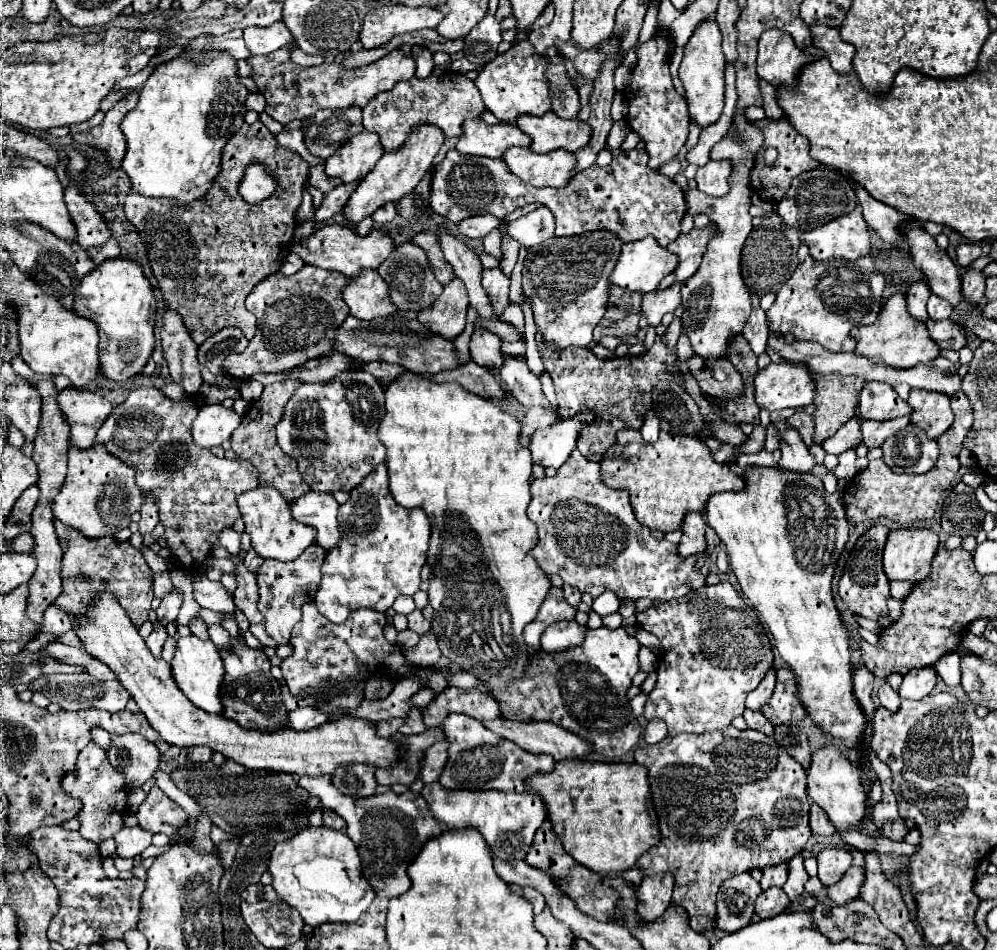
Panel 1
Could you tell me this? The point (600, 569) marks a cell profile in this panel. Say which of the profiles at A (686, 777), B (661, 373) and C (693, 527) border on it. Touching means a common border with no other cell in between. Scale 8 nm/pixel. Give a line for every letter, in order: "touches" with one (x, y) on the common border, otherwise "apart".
A: apart
B: touches (585, 457)
C: touches (686, 556)

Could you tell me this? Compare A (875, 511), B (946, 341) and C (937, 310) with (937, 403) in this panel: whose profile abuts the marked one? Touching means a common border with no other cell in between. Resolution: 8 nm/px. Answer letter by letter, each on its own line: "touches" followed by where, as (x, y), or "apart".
A: touches (952, 420)
B: apart
C: apart

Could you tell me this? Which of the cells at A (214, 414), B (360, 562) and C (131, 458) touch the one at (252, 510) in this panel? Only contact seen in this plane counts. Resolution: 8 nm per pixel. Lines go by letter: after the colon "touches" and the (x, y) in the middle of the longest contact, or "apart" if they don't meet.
A: apart
B: apart
C: touches (239, 495)

